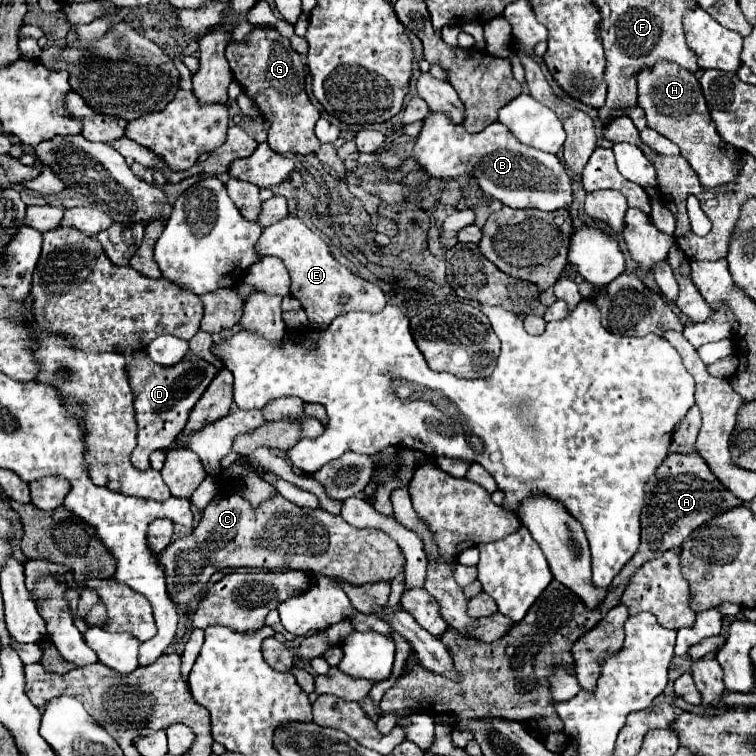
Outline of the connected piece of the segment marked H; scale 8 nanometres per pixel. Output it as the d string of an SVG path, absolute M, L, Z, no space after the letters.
M659 61L651 69L641 69L637 77L637 105L645 111L647 125L681 149L681 155L699 175L703 187L725 185L737 177L741 151L721 141L695 73L671 65L671 61Z

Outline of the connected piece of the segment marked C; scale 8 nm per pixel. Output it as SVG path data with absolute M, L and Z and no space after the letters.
M231 493L231 497L219 495L201 515L199 525L191 535L173 541L161 553L161 563L167 573L167 589L177 605L187 605L197 593L201 593L215 571L227 567L295 569L337 577L359 587L365 583L395 579L405 563L399 545L381 529L357 529L337 515L299 507L281 495L263 501L259 509L247 505L239 493Z

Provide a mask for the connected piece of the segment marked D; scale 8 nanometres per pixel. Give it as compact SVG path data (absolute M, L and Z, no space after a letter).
M125 351L123 357L127 361L129 383L137 395L135 413L139 423L139 435L137 435L137 447L131 453L131 463L137 469L149 469L151 451L171 445L173 439L183 431L193 405L199 401L199 397L209 387L209 381L217 375L219 369L213 363L207 363L203 359L197 361L183 359L173 367L159 367L151 359L143 357L143 353Z

